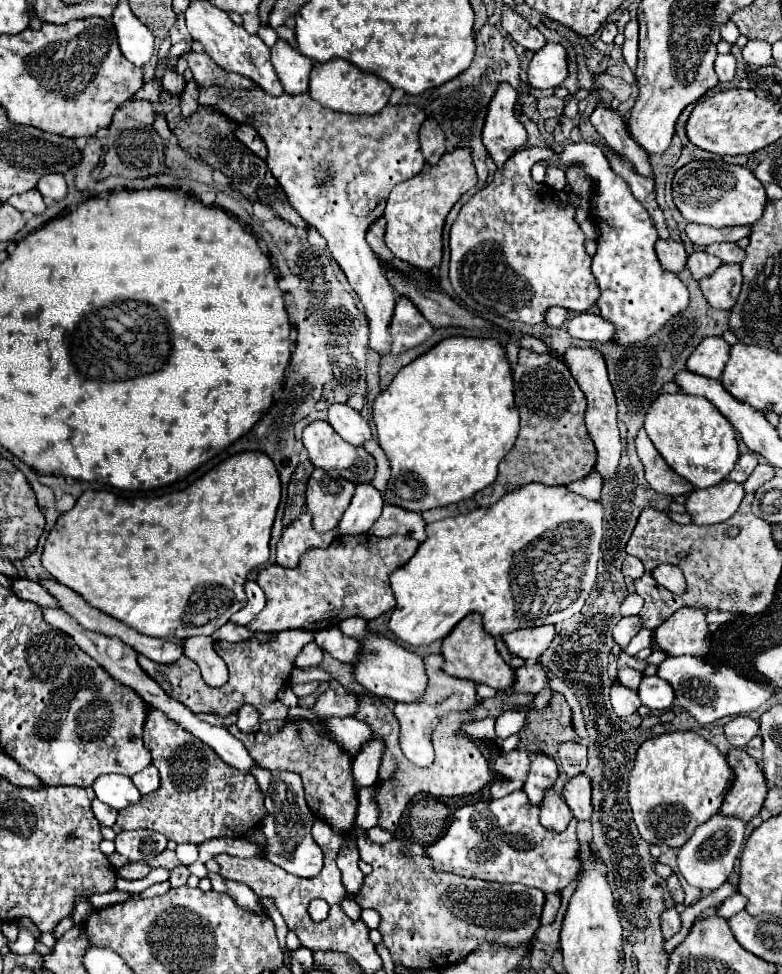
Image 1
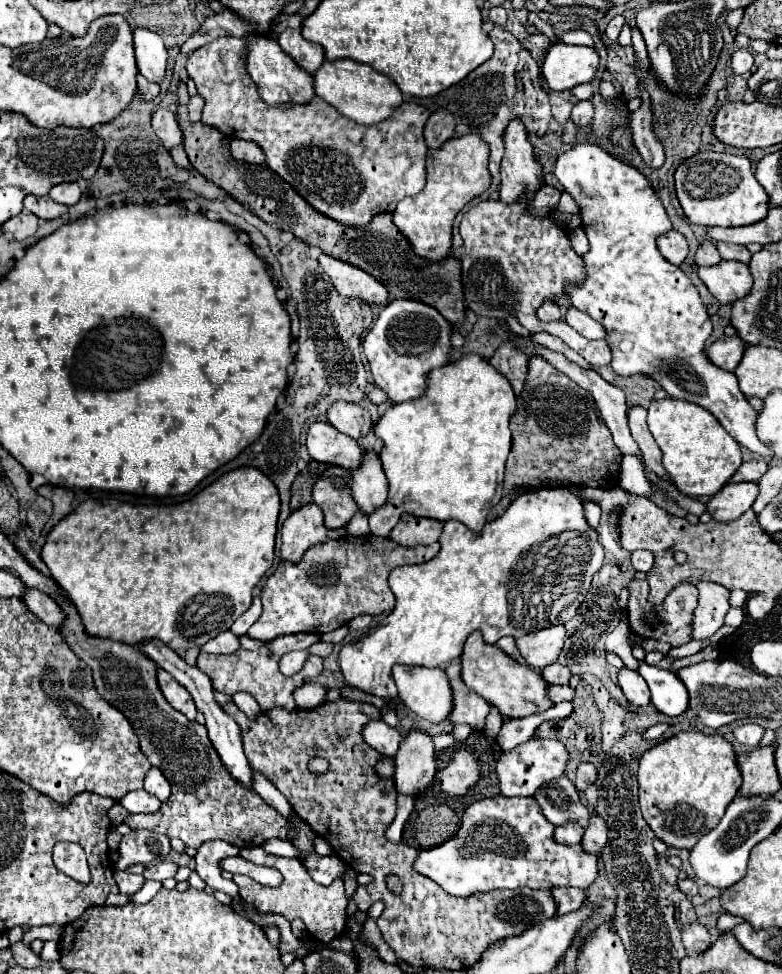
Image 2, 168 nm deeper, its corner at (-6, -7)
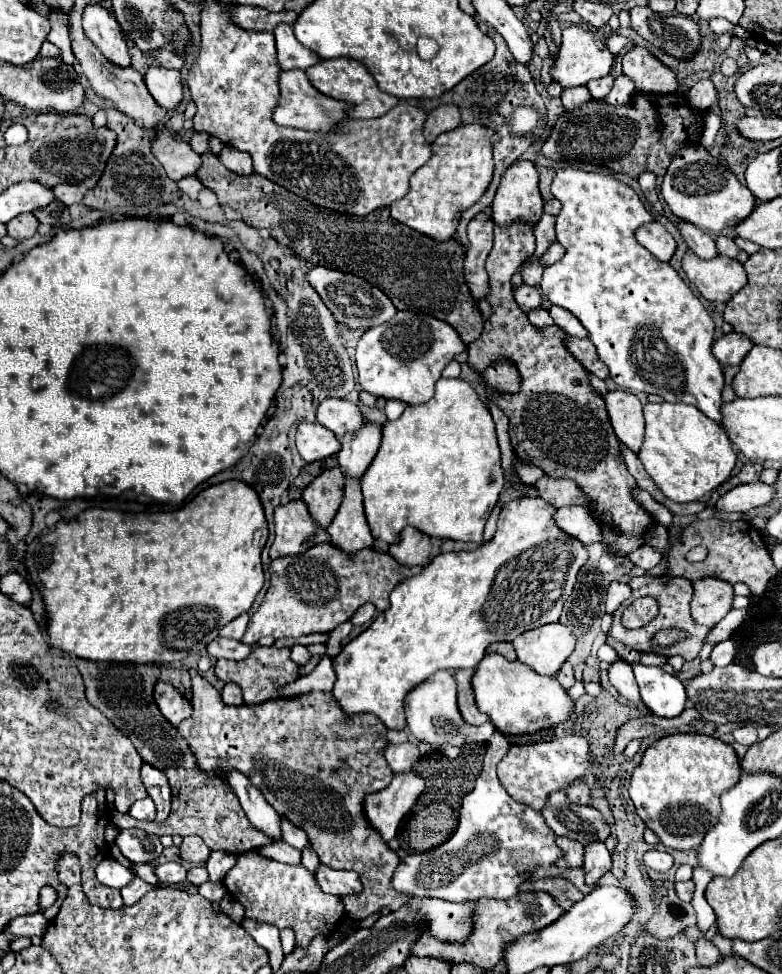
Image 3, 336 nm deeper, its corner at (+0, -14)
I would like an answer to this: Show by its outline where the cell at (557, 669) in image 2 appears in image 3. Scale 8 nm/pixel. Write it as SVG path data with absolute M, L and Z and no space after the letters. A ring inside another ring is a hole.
M567 661L563 667L561 667L561 671L557 673L557 677L555 677L559 683L563 683L563 687L573 687L575 685L575 673L573 673L573 665Z

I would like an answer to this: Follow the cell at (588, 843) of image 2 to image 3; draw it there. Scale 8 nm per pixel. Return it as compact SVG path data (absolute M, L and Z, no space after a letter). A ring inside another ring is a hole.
M591 843L585 847L585 881L587 885L595 887L597 881L611 869L611 853L607 851L607 847L603 843Z

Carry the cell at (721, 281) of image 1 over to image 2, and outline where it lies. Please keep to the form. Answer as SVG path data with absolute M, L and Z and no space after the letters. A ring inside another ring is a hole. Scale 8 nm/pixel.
M721 260L717 266L699 268L699 278L721 304L733 304L749 294L753 284L747 264Z

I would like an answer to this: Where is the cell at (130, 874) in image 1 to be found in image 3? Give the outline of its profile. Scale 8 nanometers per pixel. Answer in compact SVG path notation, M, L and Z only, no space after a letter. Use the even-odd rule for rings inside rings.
M169 861L169 863L163 863L163 865L157 865L155 869L157 877L169 885L177 885L181 881L185 881L187 877L187 869L181 865L181 863L175 863L175 861Z

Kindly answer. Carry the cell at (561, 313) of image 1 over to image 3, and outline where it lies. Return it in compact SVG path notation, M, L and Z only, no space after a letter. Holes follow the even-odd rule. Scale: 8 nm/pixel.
M519 285L513 289L513 295L515 295L515 301L519 303L519 307L527 313L535 307L541 307L541 295L537 291L537 287L531 287L531 285Z

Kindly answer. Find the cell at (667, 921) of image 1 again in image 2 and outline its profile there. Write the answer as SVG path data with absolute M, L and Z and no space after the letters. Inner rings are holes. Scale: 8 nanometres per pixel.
M693 922L693 924L687 924L683 928L683 944L685 944L685 950L689 956L697 956L699 952L707 950L709 944L711 944L711 934L707 932L707 928L699 922Z

